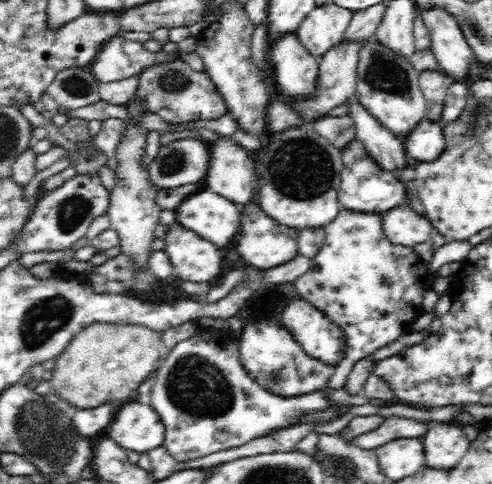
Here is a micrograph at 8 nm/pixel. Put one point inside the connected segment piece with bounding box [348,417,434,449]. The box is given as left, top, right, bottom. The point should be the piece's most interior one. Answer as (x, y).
(393, 428)

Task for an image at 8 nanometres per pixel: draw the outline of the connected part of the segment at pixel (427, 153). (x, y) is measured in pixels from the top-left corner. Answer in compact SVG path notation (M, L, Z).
M422 120L404 141L406 153L419 163L434 161L445 148L441 122Z

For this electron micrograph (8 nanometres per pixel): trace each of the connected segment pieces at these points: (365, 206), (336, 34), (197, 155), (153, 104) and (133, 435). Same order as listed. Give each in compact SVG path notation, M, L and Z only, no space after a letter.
M358 137L348 142L341 152L343 169L337 194L341 207L360 212L386 214L389 209L401 207L408 202L408 187L397 176L382 170L376 164Z
M325 5L314 8L296 30L304 49L320 58L343 42L353 12L339 5Z
M201 138L178 140L169 146L161 146L158 155L149 168L152 181L161 189L173 189L196 184L203 187L205 174L209 166L209 149Z
M181 58L146 66L137 76L136 95L142 97L148 112L158 114L164 122L174 124L198 119L214 120L227 114L223 97L211 82L211 77L205 72L194 72L190 64Z
M137 400L122 404L106 429L109 436L124 449L148 453L164 444L165 428L160 415Z

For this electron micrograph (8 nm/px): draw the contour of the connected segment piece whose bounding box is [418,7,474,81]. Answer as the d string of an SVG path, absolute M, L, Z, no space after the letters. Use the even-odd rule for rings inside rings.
M438 7L432 11L422 8L418 18L428 29L431 50L436 55L440 71L455 80L469 80L468 67L474 60L473 51L456 18Z

